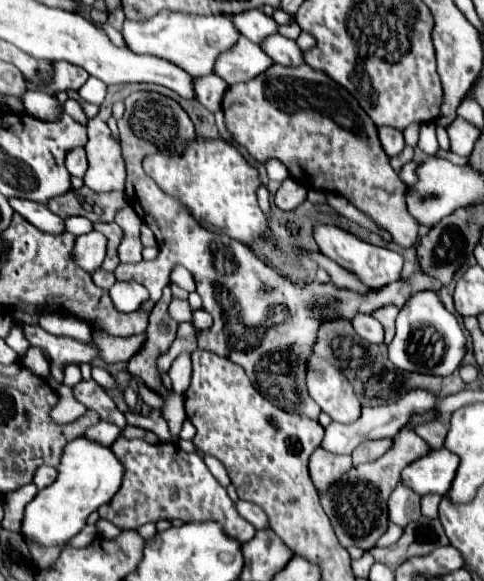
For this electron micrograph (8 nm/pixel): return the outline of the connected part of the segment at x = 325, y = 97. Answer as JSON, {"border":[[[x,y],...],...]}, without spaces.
{"border":[[[275,64],[267,72],[245,84],[229,86],[223,98],[223,112],[225,124],[231,130],[235,142],[249,150],[253,158],[257,158],[259,162],[277,158],[287,166],[291,178],[299,180],[303,186],[309,184],[317,190],[333,190],[343,194],[351,204],[369,214],[381,228],[389,230],[399,246],[409,248],[417,242],[421,224],[417,224],[417,220],[413,220],[413,216],[409,216],[409,210],[405,208],[405,192],[409,192],[409,186],[391,168],[389,156],[385,156],[385,150],[381,148],[377,126],[357,104],[355,96],[333,82],[327,74],[313,70],[307,64],[299,68]]]}

